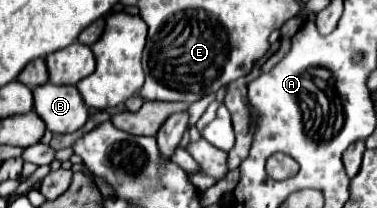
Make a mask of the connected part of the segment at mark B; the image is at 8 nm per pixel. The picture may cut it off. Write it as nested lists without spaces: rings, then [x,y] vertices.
[[[45,83],[33,89],[35,111],[53,133],[73,133],[81,129],[89,111],[73,85]]]

